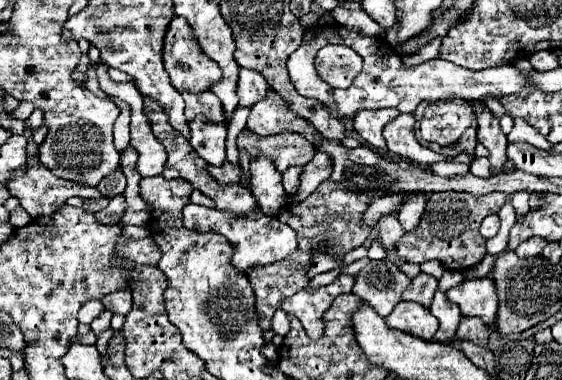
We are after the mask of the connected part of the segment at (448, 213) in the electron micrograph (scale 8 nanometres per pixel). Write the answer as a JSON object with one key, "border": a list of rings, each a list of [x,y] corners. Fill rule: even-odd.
{"border":[[[444,191],[432,193],[426,201],[424,217],[416,229],[416,233],[404,233],[396,253],[400,259],[408,263],[422,265],[430,259],[440,261],[446,269],[464,271],[476,263],[480,263],[486,255],[486,239],[480,237],[480,223],[488,213],[498,213],[500,207],[510,201],[510,195],[490,193],[490,195],[468,195],[462,191]]]}

